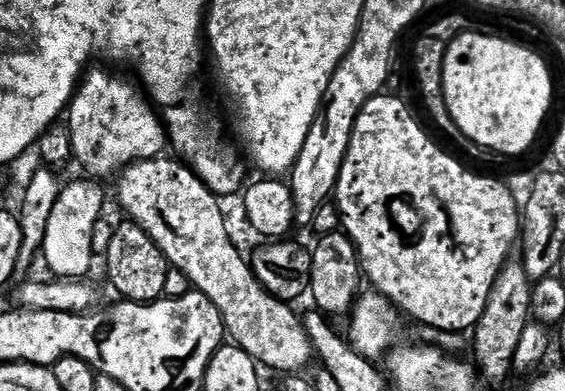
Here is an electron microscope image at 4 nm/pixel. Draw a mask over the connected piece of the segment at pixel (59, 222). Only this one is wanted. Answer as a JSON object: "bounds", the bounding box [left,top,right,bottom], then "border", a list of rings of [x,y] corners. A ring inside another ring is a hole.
{"bounds":[42,178,104,280],"border":[[[81,178],[69,181],[59,194],[54,209],[48,218],[46,234],[42,249],[45,258],[55,277],[66,280],[78,280],[87,277],[90,260],[94,256],[92,236],[94,224],[102,218],[104,208],[104,190],[99,181],[92,178]]]}

